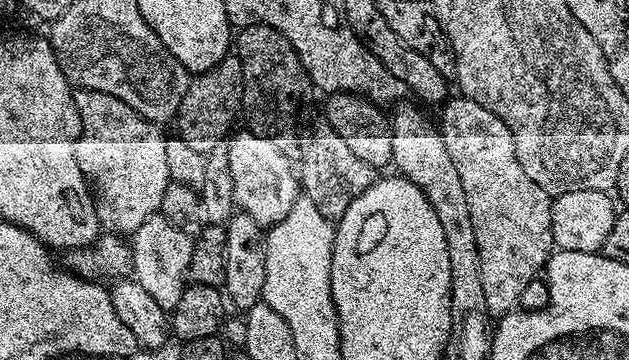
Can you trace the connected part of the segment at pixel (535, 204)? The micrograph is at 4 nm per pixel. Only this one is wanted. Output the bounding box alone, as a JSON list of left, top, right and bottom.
[437,94,555,318]

